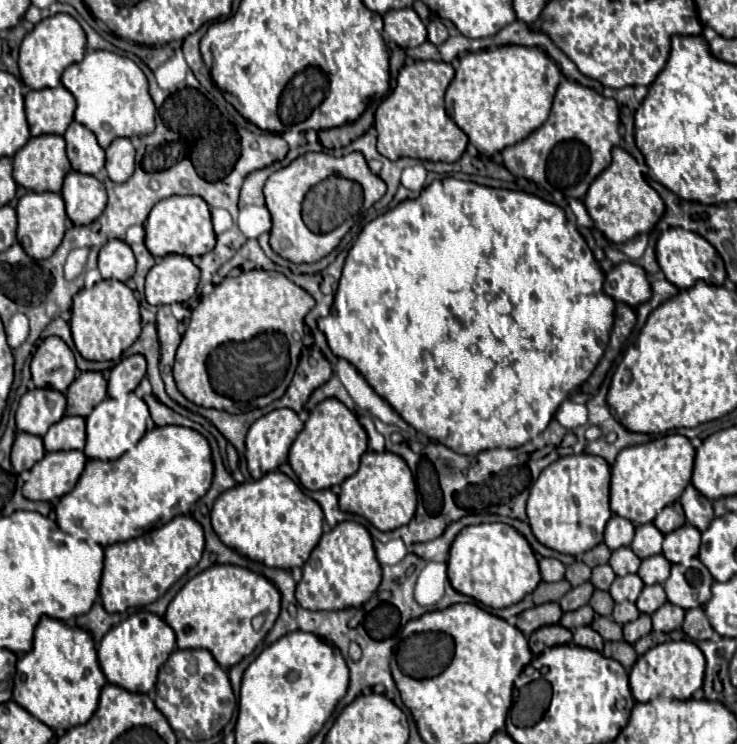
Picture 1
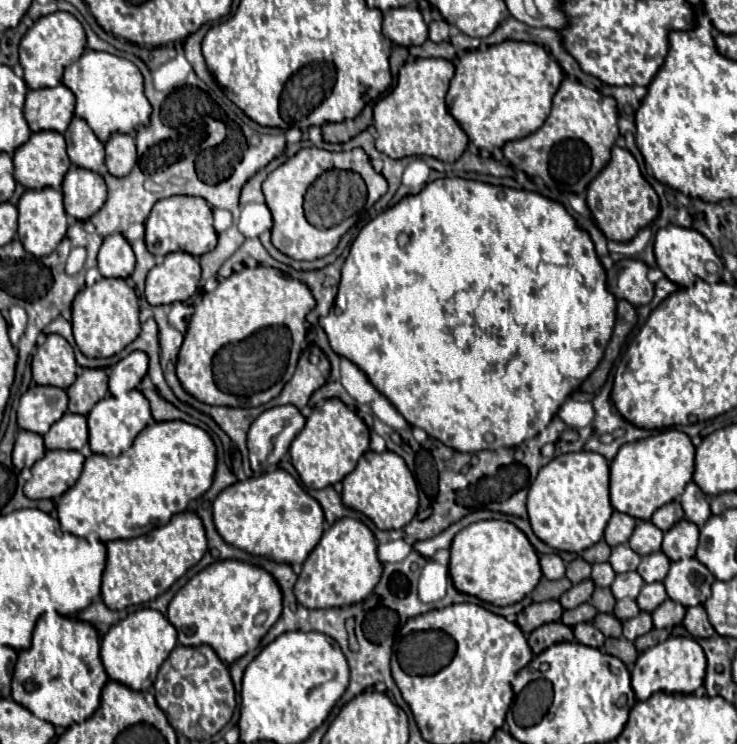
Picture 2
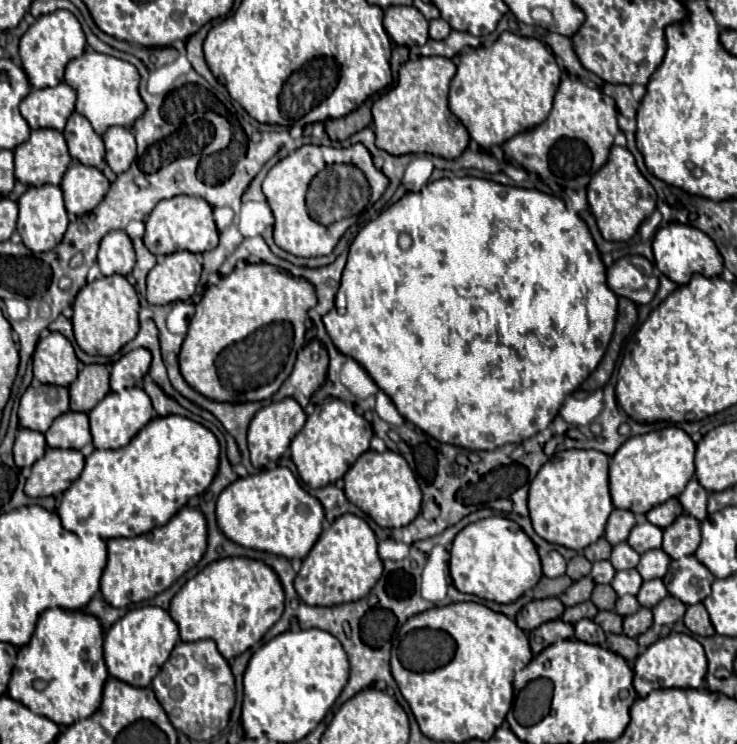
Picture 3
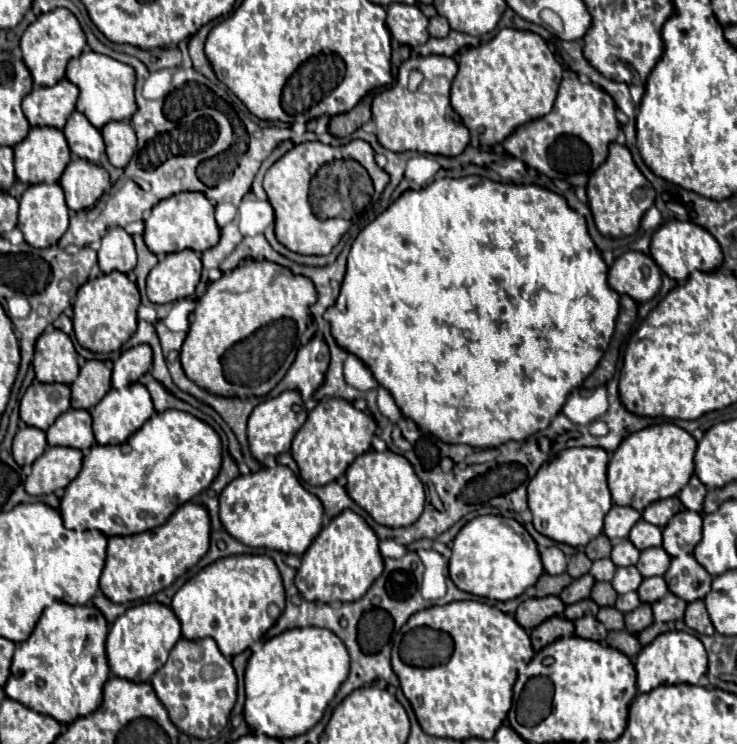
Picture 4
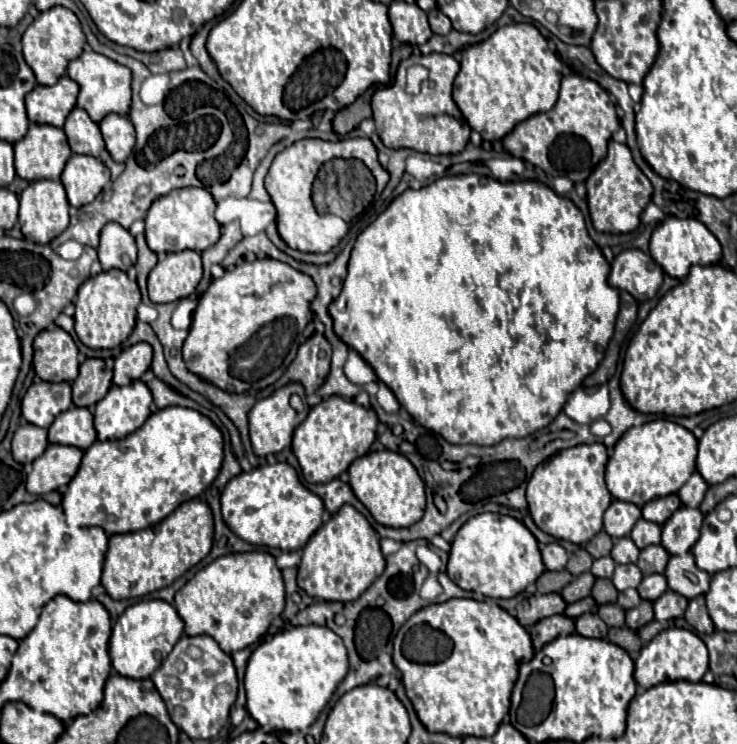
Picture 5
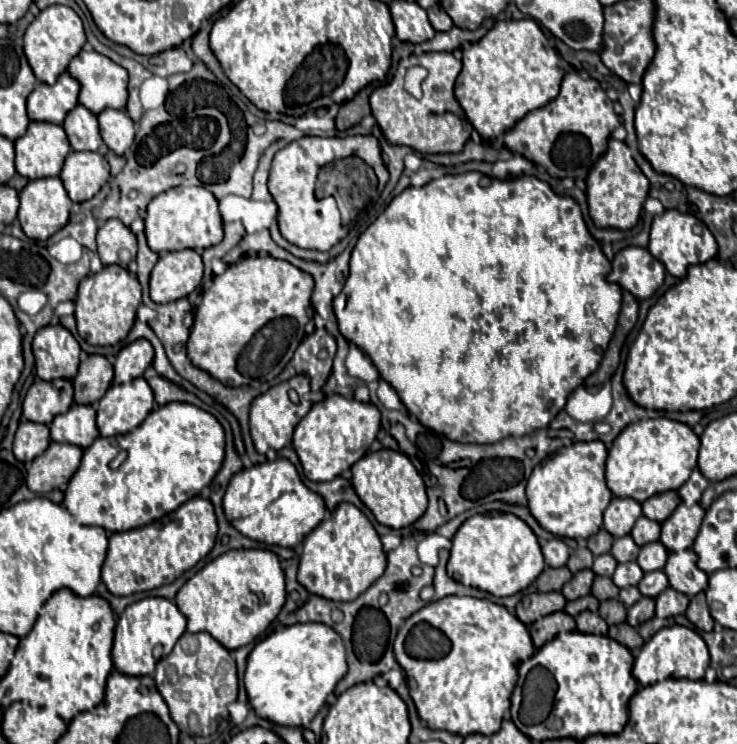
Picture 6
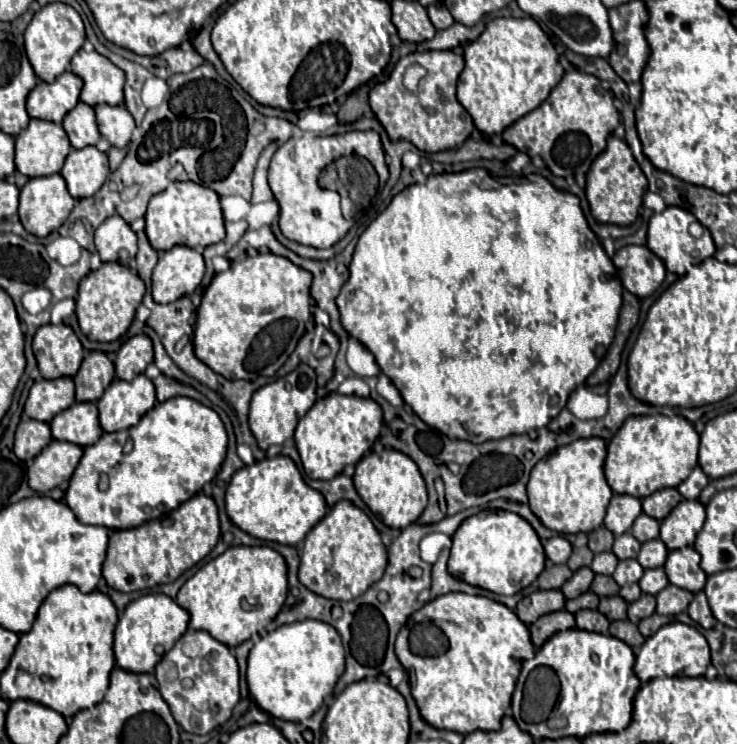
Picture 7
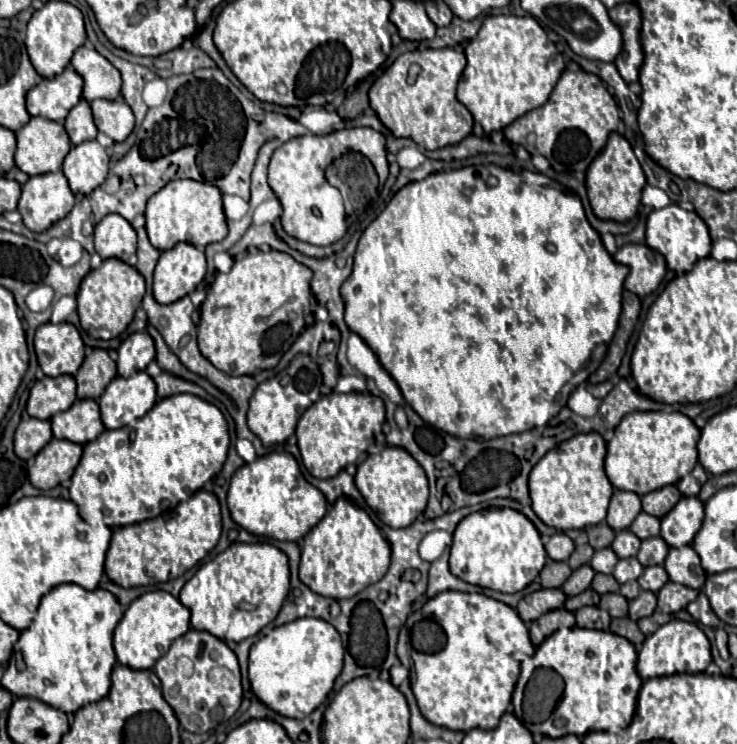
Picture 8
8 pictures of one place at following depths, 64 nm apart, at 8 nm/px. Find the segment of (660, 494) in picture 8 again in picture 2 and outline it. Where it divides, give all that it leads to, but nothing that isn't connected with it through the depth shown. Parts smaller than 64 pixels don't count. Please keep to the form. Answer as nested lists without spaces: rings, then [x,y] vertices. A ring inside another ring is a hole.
[[[670,502],[670,504],[664,504],[662,508],[658,508],[652,516],[652,524],[658,526],[662,532],[666,532],[668,528],[672,528],[676,522],[680,522],[684,518],[684,510],[678,502]]]

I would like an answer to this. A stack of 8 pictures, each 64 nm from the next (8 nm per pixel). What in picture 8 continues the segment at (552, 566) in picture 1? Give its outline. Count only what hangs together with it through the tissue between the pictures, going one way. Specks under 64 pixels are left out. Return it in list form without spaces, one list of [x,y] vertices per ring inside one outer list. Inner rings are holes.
[[[562,532],[550,536],[548,542],[546,542],[546,552],[548,552],[548,556],[550,556],[552,560],[558,560],[558,562],[568,560],[568,556],[572,554],[572,550],[574,550],[574,542],[572,542],[566,534],[562,534]]]

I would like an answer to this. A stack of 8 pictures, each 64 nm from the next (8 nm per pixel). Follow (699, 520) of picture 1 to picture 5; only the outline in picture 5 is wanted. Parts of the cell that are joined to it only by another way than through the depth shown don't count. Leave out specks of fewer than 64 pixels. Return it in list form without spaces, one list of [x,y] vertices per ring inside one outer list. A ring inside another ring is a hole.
[[[694,472],[690,476],[690,480],[680,488],[678,496],[680,496],[680,500],[682,500],[684,506],[698,508],[700,502],[702,502],[702,498],[704,498],[704,492],[706,490],[708,490],[708,484],[702,480],[702,476],[698,472]]]

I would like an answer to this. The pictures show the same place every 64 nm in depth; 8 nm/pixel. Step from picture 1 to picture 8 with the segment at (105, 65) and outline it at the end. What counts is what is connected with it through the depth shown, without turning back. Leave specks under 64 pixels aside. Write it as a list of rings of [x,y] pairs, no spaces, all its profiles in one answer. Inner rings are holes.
[[[80,46],[72,56],[72,68],[84,78],[82,98],[92,102],[96,98],[116,100],[120,98],[122,78],[120,72],[94,48]]]

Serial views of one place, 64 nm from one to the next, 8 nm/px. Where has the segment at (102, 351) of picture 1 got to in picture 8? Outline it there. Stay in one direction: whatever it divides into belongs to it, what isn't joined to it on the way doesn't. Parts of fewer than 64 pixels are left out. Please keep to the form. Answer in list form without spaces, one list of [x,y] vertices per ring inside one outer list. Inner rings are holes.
[[[110,258],[104,260],[100,268],[90,270],[84,276],[76,298],[78,298],[80,326],[88,332],[88,336],[98,340],[110,340],[120,336],[132,322],[134,312],[144,298],[144,278],[136,268],[128,266],[126,262]]]

